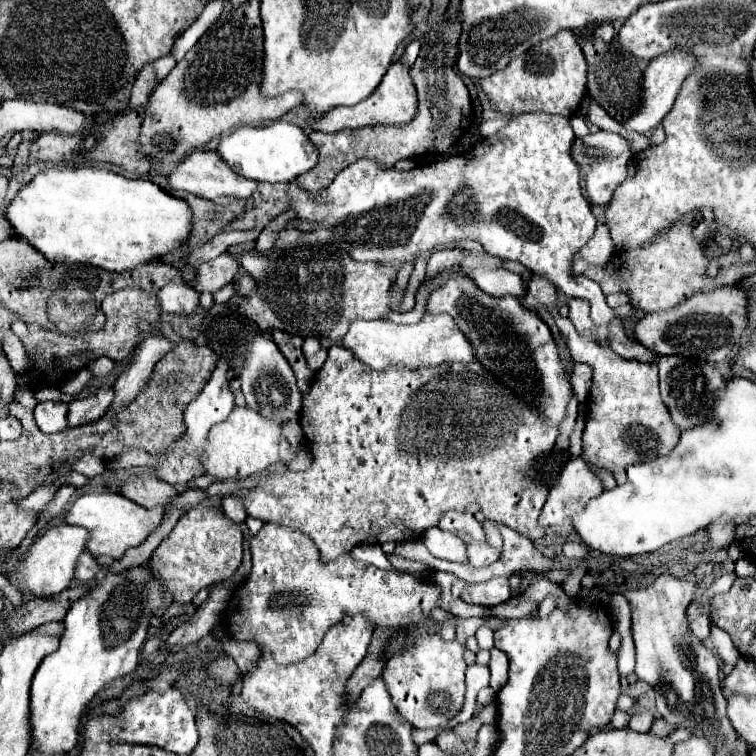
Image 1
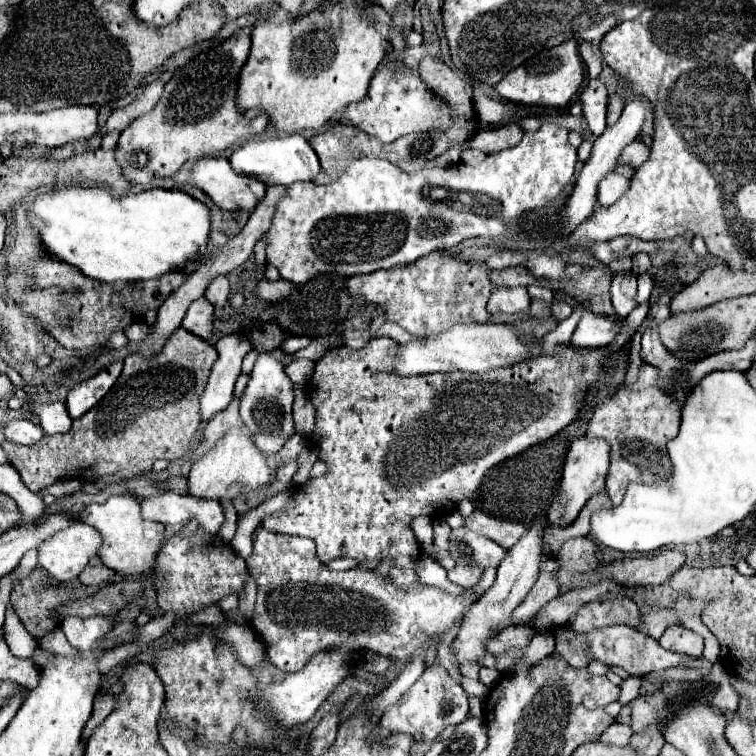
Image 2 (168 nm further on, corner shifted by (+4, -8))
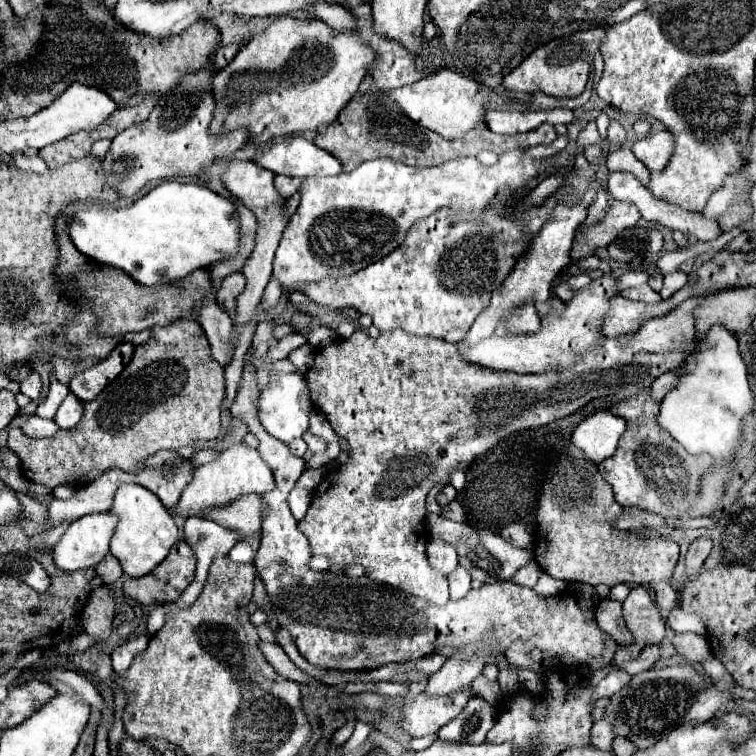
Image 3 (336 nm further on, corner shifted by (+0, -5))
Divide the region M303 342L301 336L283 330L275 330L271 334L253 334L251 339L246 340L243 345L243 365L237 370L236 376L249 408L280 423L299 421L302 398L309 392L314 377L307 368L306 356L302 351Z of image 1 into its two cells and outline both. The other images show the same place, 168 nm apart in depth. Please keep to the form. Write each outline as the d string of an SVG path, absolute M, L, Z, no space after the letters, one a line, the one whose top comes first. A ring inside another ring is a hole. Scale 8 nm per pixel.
M283 330L272 331L271 335L283 357L291 365L291 369L297 377L297 386L301 389L302 394L306 395L310 390L314 374L307 368L306 356L303 355L302 344L304 339Z
M270 333L252 335L244 343L245 355L243 365L236 372L241 384L241 392L246 399L246 405L256 410L266 418L280 423L296 420L299 421L304 395L297 386L297 377L291 365L283 357L281 350L273 341Z

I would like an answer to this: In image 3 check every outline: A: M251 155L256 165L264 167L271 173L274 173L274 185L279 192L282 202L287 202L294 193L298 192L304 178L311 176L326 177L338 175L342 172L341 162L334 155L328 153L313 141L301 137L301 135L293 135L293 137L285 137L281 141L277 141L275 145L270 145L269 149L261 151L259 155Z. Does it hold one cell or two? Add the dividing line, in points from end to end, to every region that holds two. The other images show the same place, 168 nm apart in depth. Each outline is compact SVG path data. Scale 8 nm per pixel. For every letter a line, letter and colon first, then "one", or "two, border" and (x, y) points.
A: two, border (274, 176), (286, 175), (303, 178)

